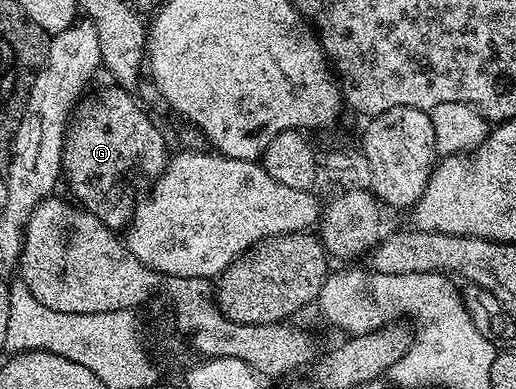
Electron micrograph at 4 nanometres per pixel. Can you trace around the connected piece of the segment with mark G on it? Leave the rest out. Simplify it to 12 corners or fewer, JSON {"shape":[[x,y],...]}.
{"shape":[[126,88],[74,109],[62,175],[123,230],[167,169],[162,130]]}

